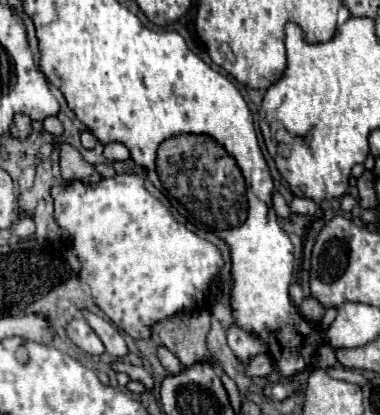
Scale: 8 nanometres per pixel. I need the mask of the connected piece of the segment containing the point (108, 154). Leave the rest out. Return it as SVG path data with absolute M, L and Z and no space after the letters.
M110 143L104 147L104 157L108 161L126 161L130 157L130 151L122 143Z

